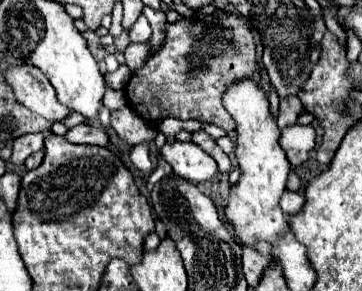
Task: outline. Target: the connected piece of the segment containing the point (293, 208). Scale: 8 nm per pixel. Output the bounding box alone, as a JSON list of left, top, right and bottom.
[280,192,304,214]

